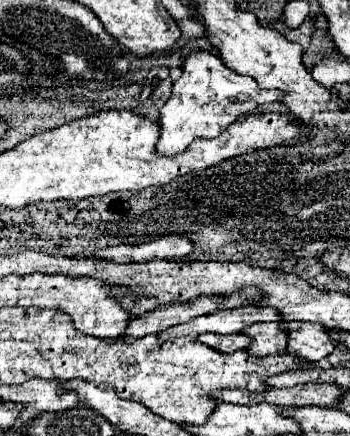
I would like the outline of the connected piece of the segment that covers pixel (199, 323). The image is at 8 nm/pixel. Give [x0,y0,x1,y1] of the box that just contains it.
[160,306,280,342]

